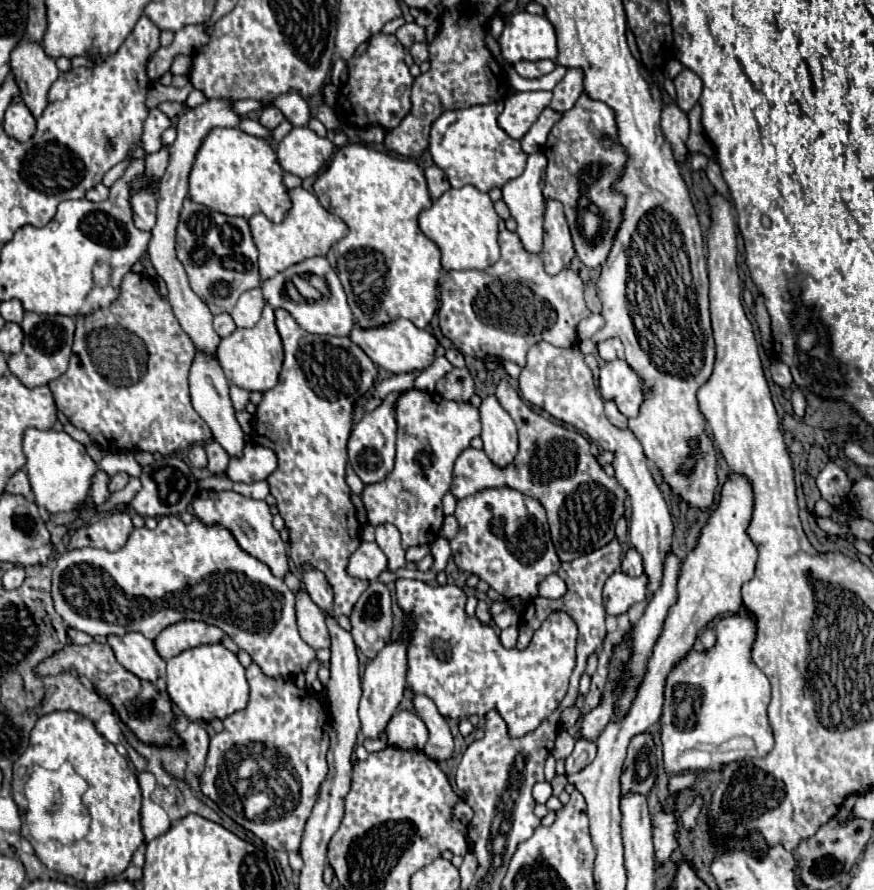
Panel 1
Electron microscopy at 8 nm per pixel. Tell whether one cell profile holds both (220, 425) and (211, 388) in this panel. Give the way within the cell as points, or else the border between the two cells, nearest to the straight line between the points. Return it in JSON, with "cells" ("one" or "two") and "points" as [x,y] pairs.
{"cells":"one","points":[[212,407]]}

